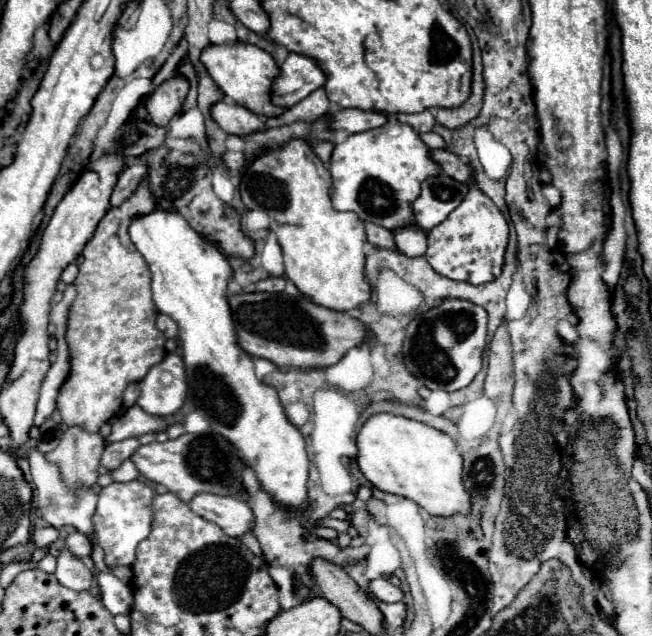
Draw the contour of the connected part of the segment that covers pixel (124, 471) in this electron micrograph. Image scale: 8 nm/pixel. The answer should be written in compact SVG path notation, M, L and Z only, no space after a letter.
M126 459L118 469L112 471L112 477L114 477L114 481L134 481L140 477L140 471L136 469L136 465L130 459Z

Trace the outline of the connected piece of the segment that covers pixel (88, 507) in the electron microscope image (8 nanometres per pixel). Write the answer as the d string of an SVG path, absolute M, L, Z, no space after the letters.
M18 449L18 454L26 454L30 461L30 471L32 471L32 479L34 485L38 489L38 497L36 497L36 507L42 513L42 517L52 525L52 527L74 527L76 531L84 533L84 535L92 535L92 515L96 511L96 495L90 489L78 489L76 493L72 493L60 479L60 471L54 463L46 461L44 455L38 449Z

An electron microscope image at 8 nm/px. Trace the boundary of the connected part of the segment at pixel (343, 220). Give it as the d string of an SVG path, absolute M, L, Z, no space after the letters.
M292 139L282 149L268 151L266 155L258 157L248 169L244 169L240 195L248 209L262 209L270 215L270 231L276 233L278 243L284 251L286 277L298 287L304 297L332 311L352 311L370 301L372 287L364 275L364 223L358 219L356 213L338 213L332 207L332 177L328 175L326 165L314 155L312 147L306 141Z

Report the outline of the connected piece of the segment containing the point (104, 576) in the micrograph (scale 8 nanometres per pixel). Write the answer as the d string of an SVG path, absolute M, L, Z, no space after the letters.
M100 573L98 583L102 591L102 603L112 615L128 613L132 609L132 589L118 577L114 577L112 573Z

